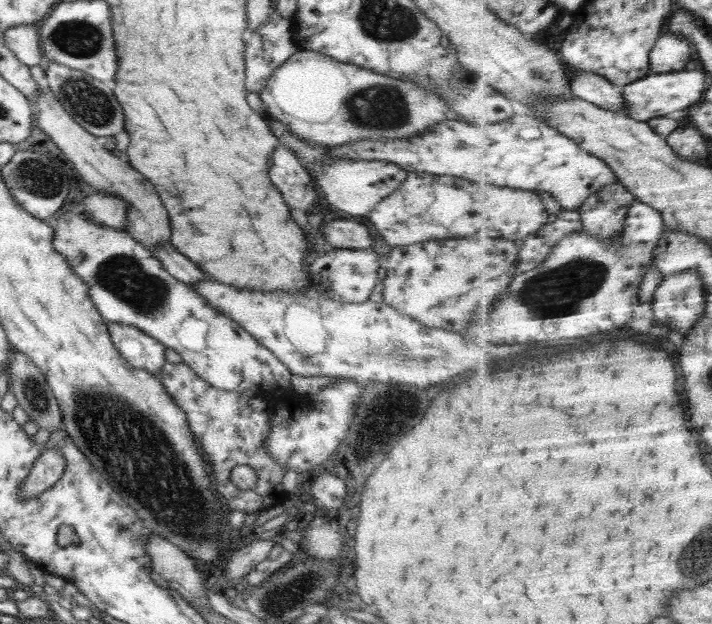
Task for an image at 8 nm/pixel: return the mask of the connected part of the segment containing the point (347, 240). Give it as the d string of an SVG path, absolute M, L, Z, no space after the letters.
M331 220L322 231L324 239L336 249L348 248L372 248L374 240L370 236L370 230L358 222L350 220Z

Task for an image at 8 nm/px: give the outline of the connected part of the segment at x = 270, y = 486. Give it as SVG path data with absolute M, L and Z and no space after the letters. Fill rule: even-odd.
M167 360L161 368L160 381L180 410L186 413L198 445L208 454L214 489L220 494L229 512L259 512L282 504L289 498L289 493L282 487L282 477L286 470L270 457L267 449L270 417L268 412L258 412L250 407L253 393L217 389L200 378L184 362ZM242 465L250 466L258 476L258 483L252 489L240 489L230 480L232 468Z

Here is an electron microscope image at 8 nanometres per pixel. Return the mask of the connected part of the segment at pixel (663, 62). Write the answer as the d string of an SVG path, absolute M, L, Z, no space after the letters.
M665 32L651 54L651 70L656 73L685 71L695 49L692 39L686 35Z

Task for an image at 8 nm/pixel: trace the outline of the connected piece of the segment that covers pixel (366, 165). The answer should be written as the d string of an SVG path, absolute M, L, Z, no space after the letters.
M269 119L272 134L298 156L300 165L312 176L317 190L322 195L327 208L346 212L350 216L367 216L384 198L396 191L404 183L407 174L396 164L382 160L362 162L360 160L332 159L328 152L330 147L318 145L312 141L304 141L296 137L284 123L278 119Z

